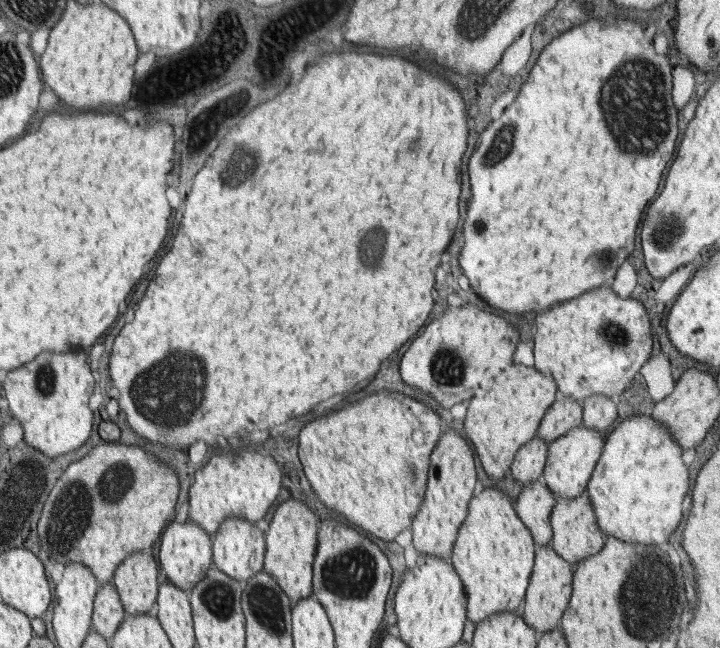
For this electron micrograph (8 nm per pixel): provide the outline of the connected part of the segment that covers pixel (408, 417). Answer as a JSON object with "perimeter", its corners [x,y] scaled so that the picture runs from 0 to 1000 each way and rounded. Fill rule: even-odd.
{"perimeter":[[[525,602],[522,608],[489,620],[475,633],[428,651],[414,670],[414,704],[433,753],[456,784],[472,790],[506,821],[531,833],[547,833],[558,818],[572,812],[572,801],[586,778],[597,701],[607,691],[614,651],[603,631],[592,623],[556,605]]]}

